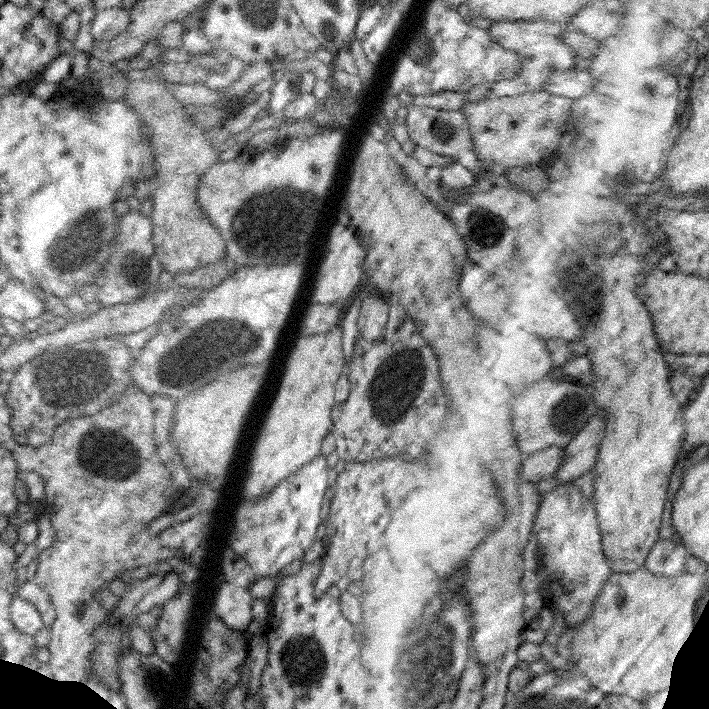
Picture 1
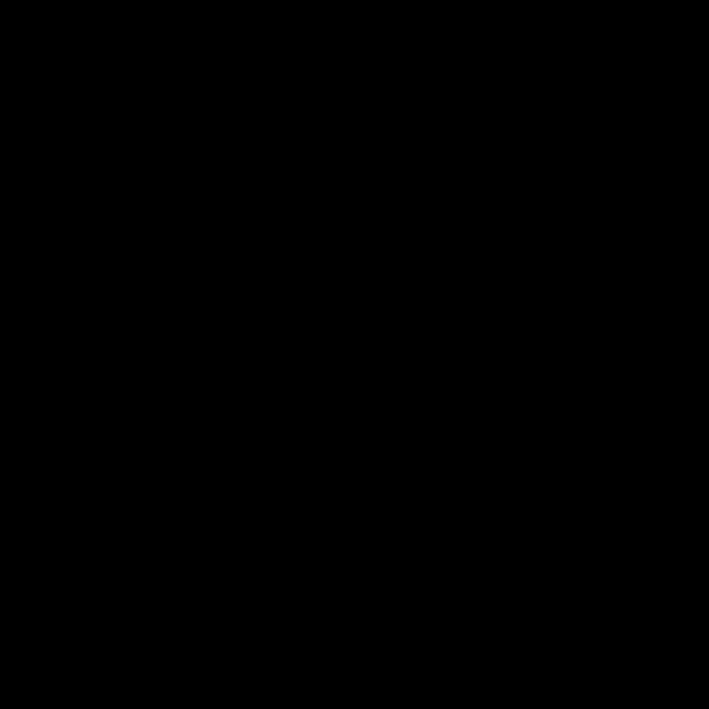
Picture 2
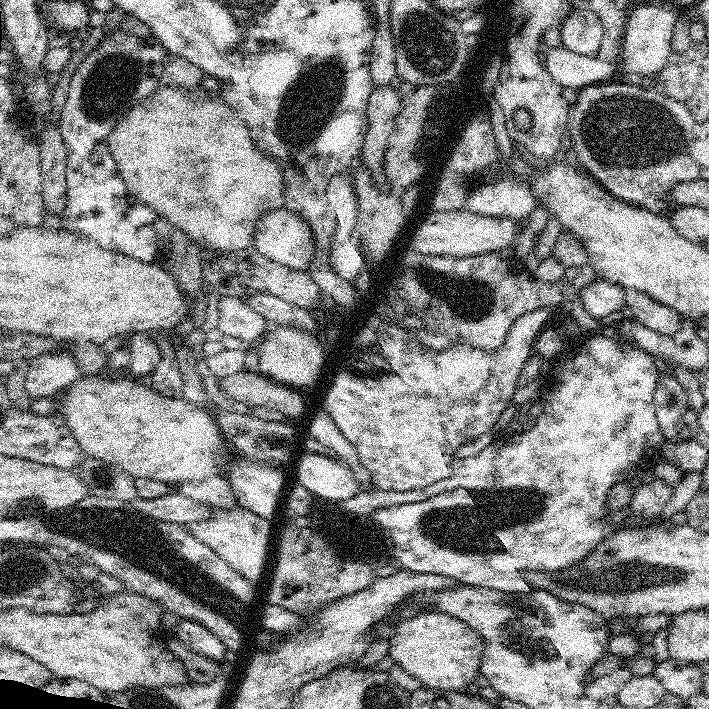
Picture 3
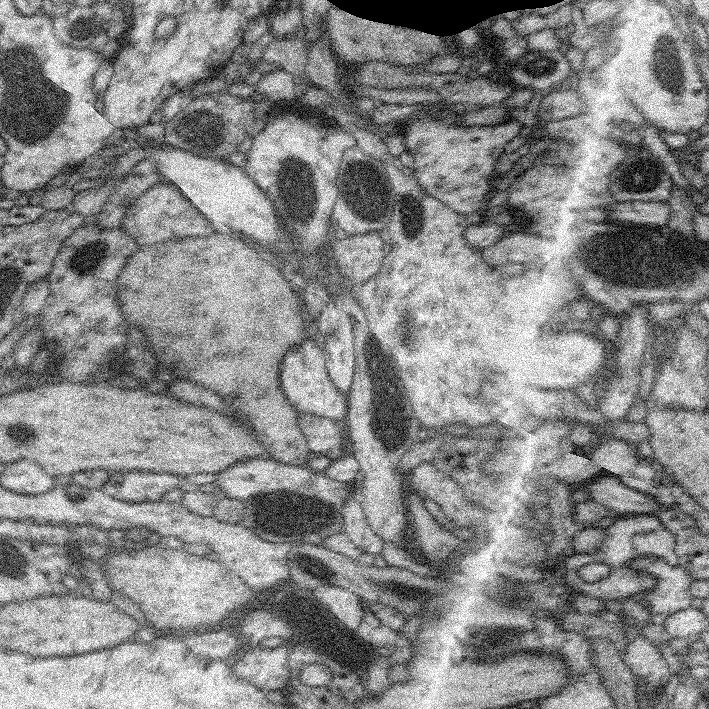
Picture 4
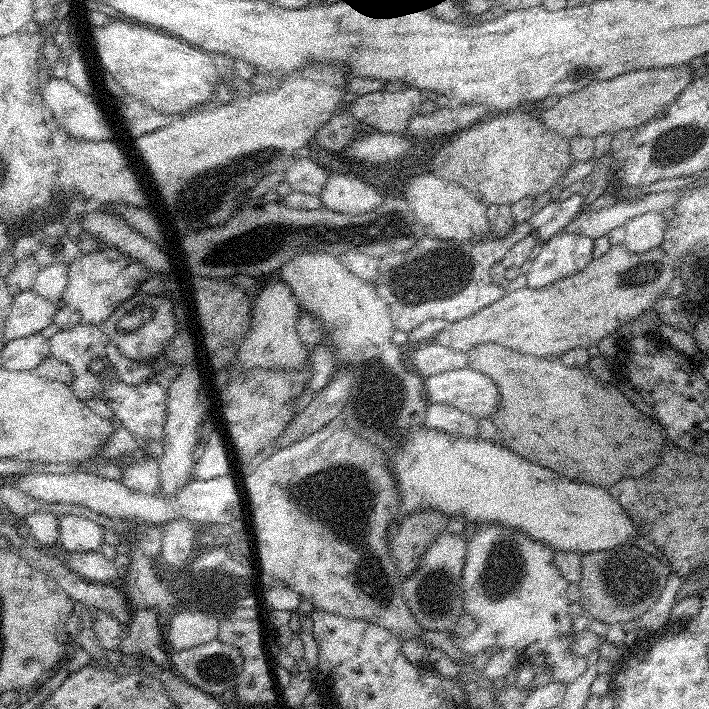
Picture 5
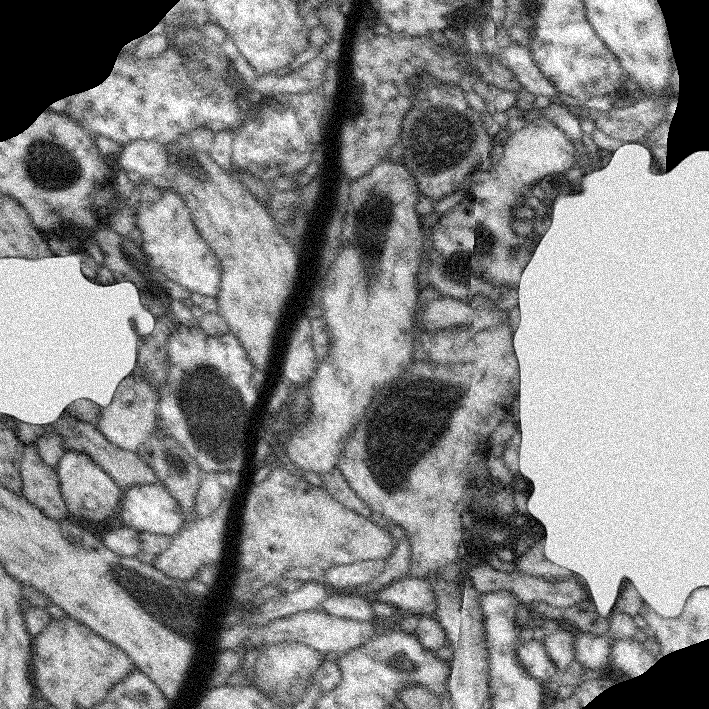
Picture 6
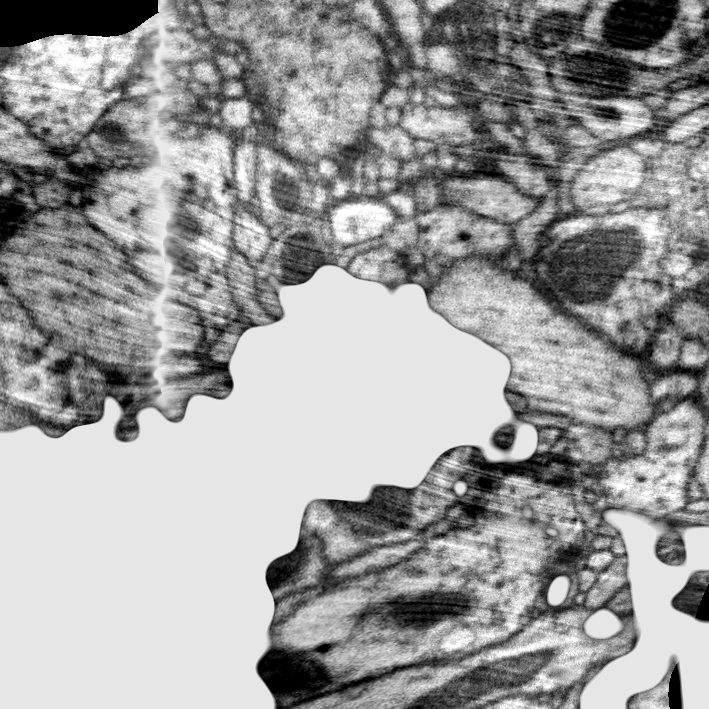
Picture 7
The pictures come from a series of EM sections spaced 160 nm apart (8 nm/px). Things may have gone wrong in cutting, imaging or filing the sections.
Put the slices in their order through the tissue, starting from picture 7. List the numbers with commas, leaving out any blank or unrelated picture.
7, 3, 4, 5, 6, 1

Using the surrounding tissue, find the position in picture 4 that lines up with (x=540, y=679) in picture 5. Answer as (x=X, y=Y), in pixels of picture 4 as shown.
(x=306, y=79)

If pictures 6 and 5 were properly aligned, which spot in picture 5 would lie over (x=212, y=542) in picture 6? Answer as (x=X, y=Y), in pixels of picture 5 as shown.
(x=295, y=234)

